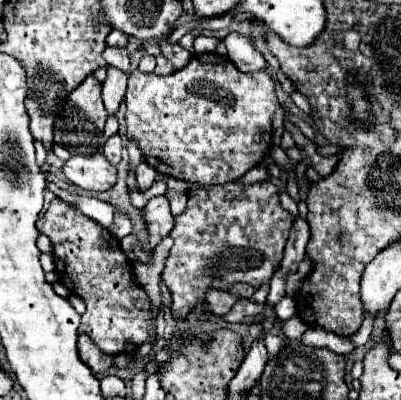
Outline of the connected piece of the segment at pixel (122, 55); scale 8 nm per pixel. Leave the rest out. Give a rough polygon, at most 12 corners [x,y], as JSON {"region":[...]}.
{"region":[[106,47],[108,65],[128,73],[130,61],[124,47]]}

